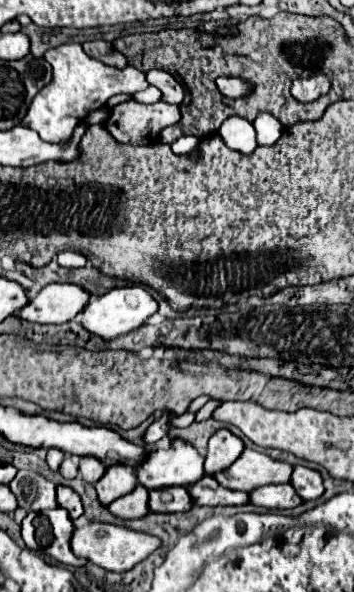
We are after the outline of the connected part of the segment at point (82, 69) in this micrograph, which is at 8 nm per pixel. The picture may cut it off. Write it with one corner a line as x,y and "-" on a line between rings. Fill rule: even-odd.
78,43
54,47
44,53
44,59
52,65
54,79
36,93
26,117
22,119
22,125
36,131
48,143
60,143
70,139
74,127
82,119
86,119
90,111
104,107
112,95
118,95
118,93
130,95
148,87
148,81
142,71
134,67
126,67
126,69
110,67
88,57

